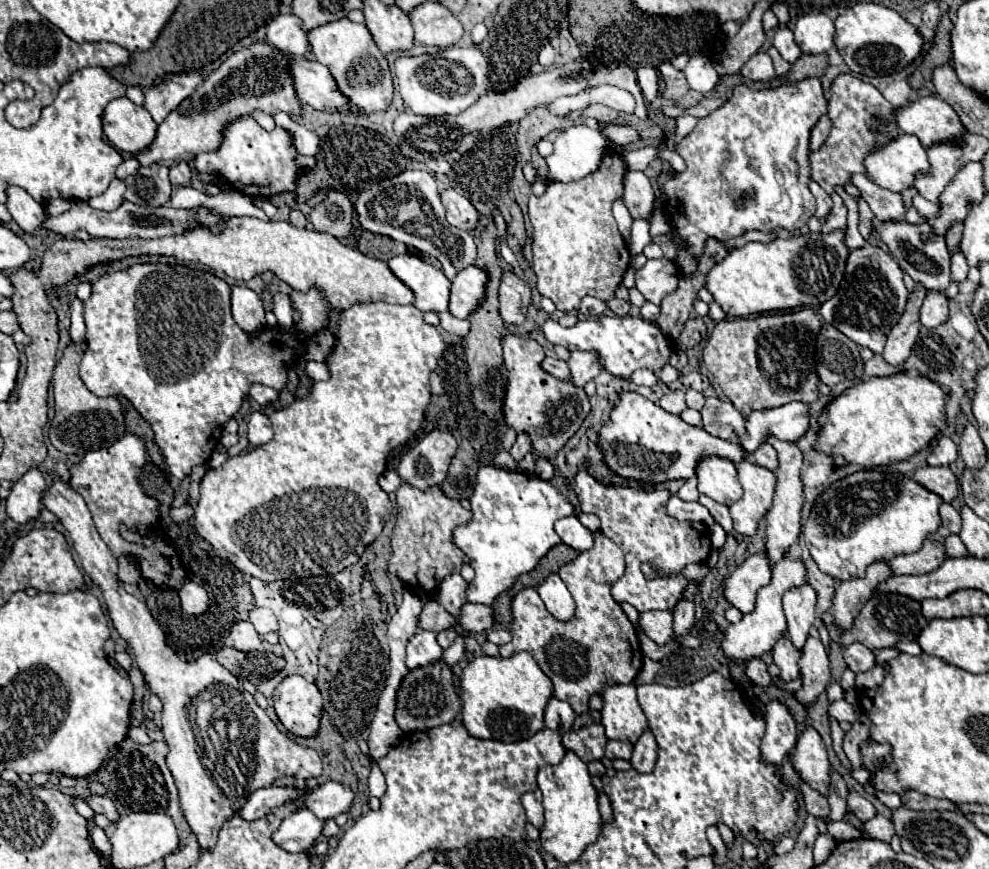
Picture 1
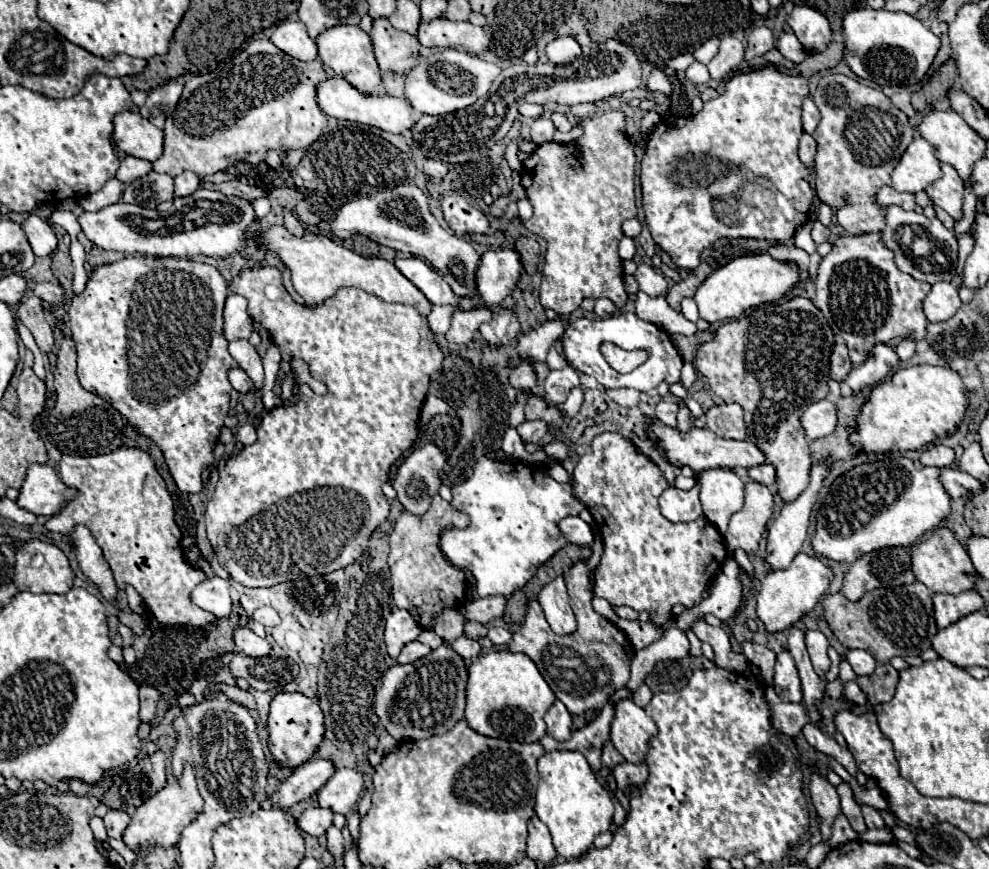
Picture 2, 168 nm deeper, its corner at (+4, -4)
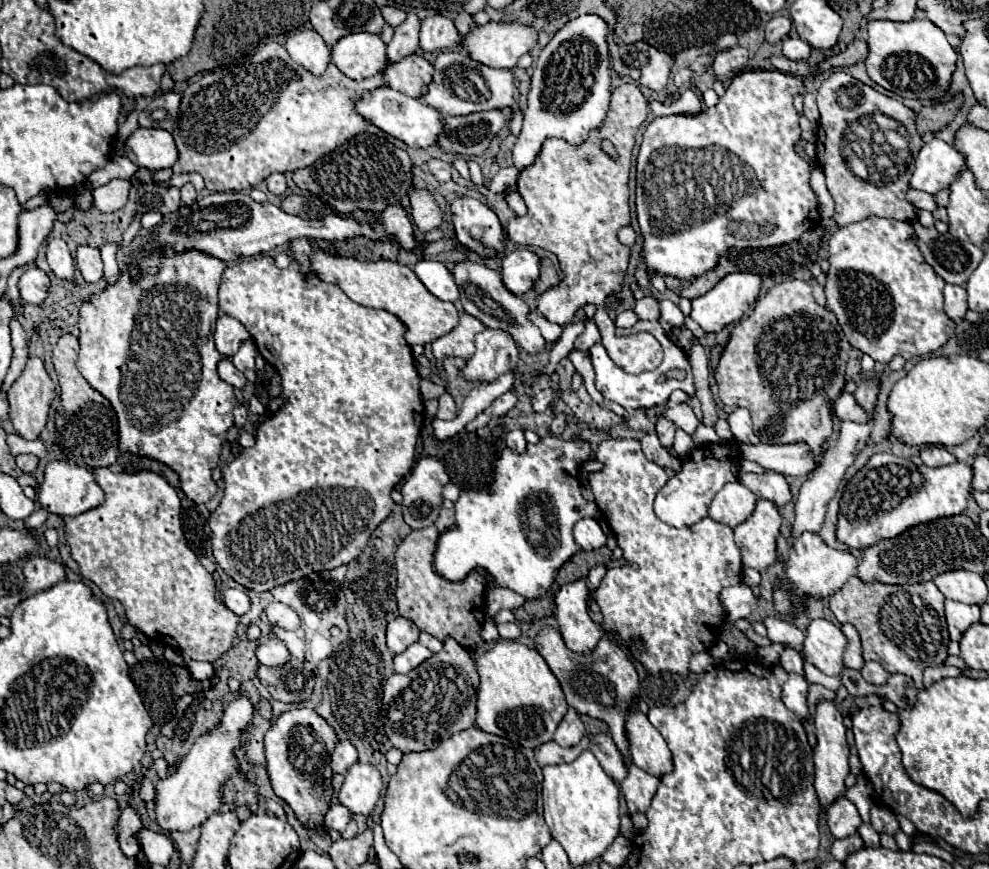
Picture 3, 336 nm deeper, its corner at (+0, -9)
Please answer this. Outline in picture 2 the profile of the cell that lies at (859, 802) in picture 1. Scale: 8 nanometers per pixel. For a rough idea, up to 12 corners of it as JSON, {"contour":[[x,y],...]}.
{"contour":[[862,807],[868,829],[886,827],[882,815],[874,807]]}

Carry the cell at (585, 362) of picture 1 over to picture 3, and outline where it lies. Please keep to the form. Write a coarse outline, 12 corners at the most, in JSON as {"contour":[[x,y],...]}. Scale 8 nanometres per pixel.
{"contour":[[554,388],[540,390],[532,400],[534,412],[544,412],[556,398]]}

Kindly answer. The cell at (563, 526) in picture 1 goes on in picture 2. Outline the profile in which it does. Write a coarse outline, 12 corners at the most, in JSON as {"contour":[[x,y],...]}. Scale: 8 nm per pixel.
{"contour":[[580,517],[560,521],[560,531],[568,543],[594,543],[594,533]]}

